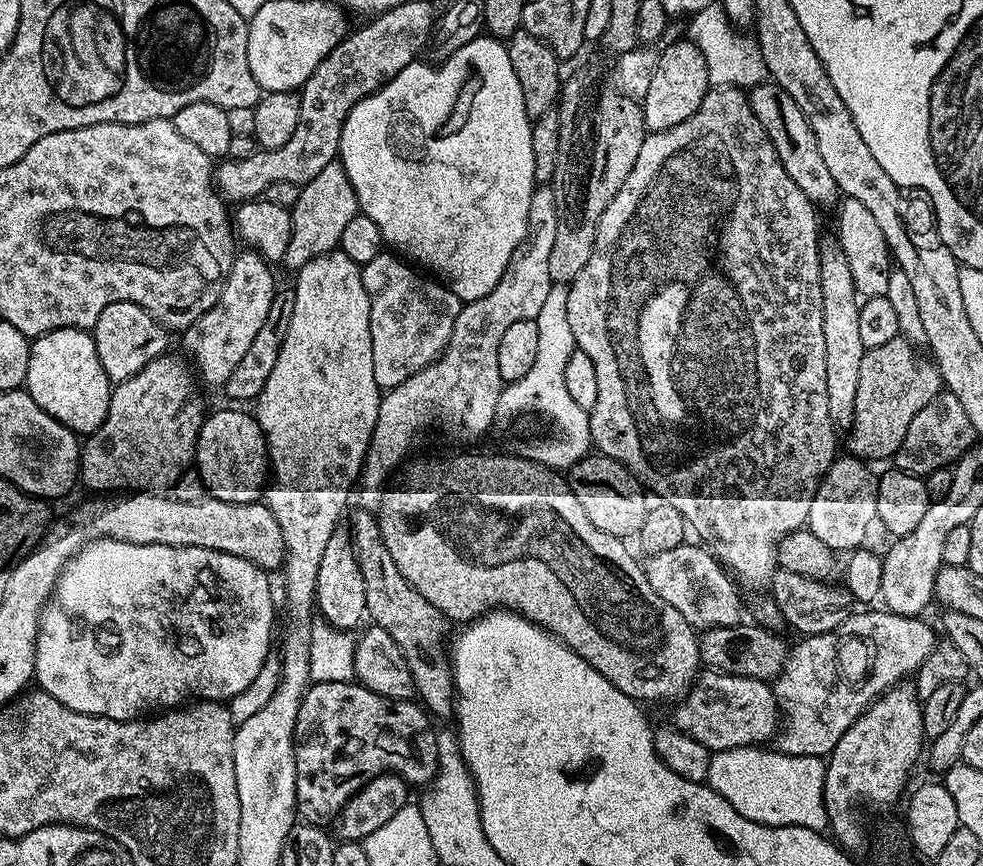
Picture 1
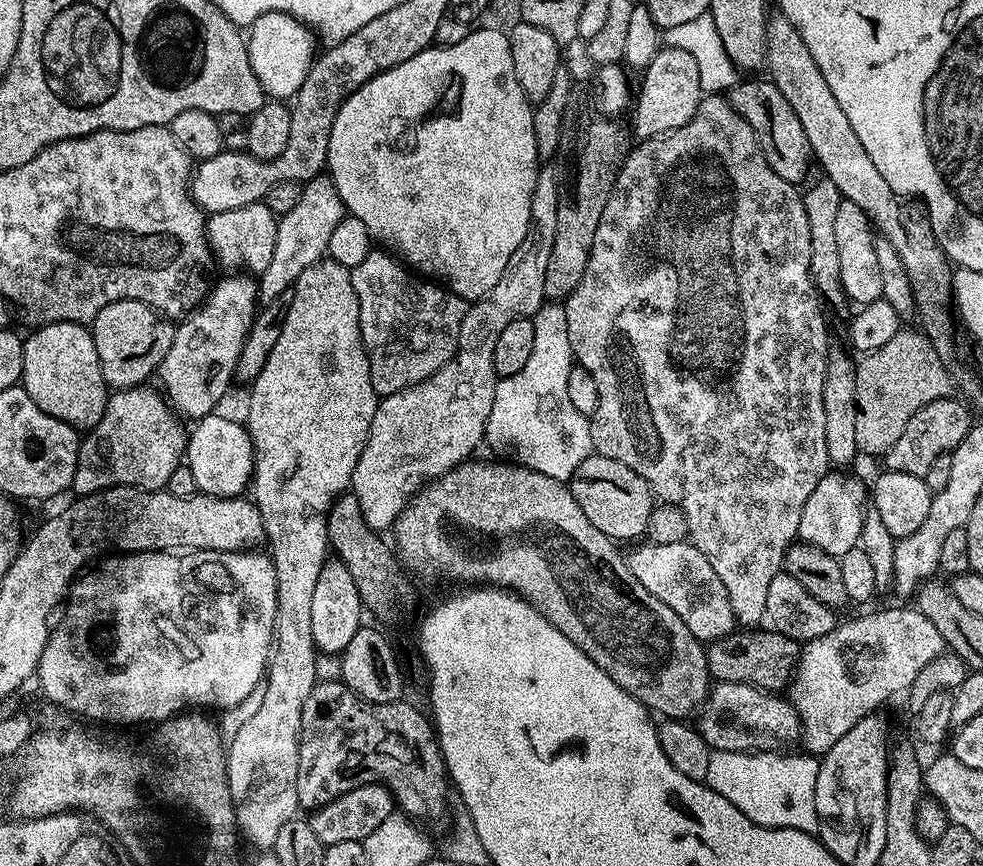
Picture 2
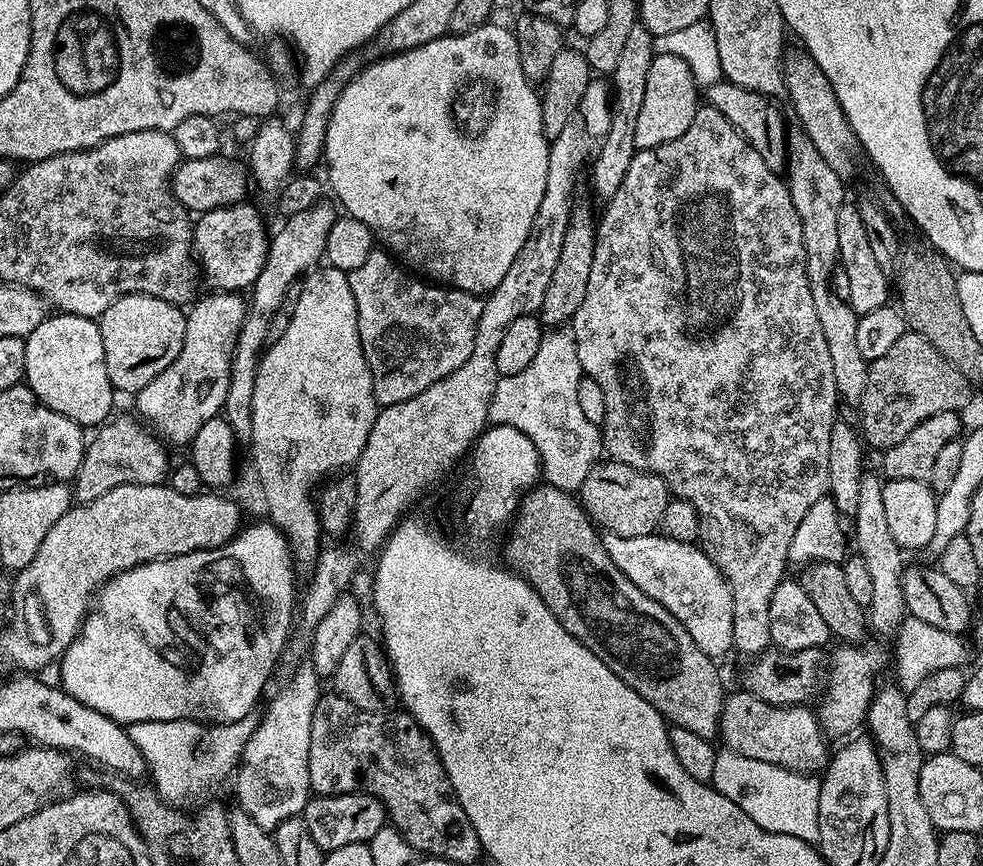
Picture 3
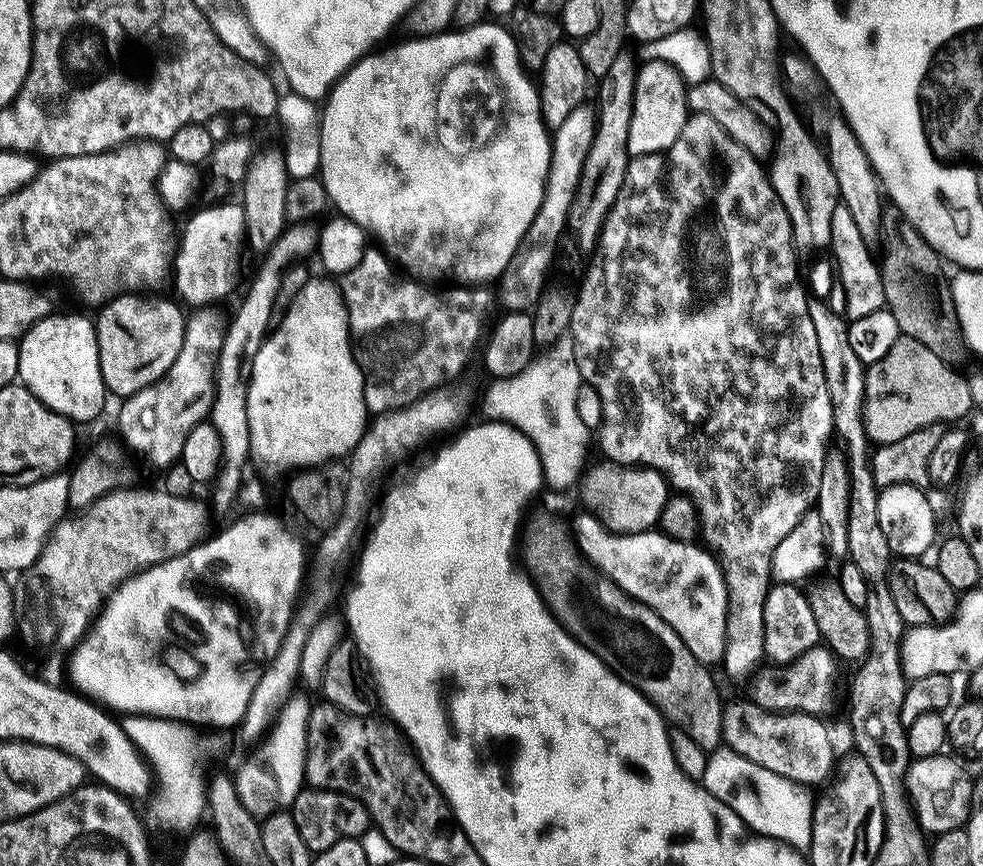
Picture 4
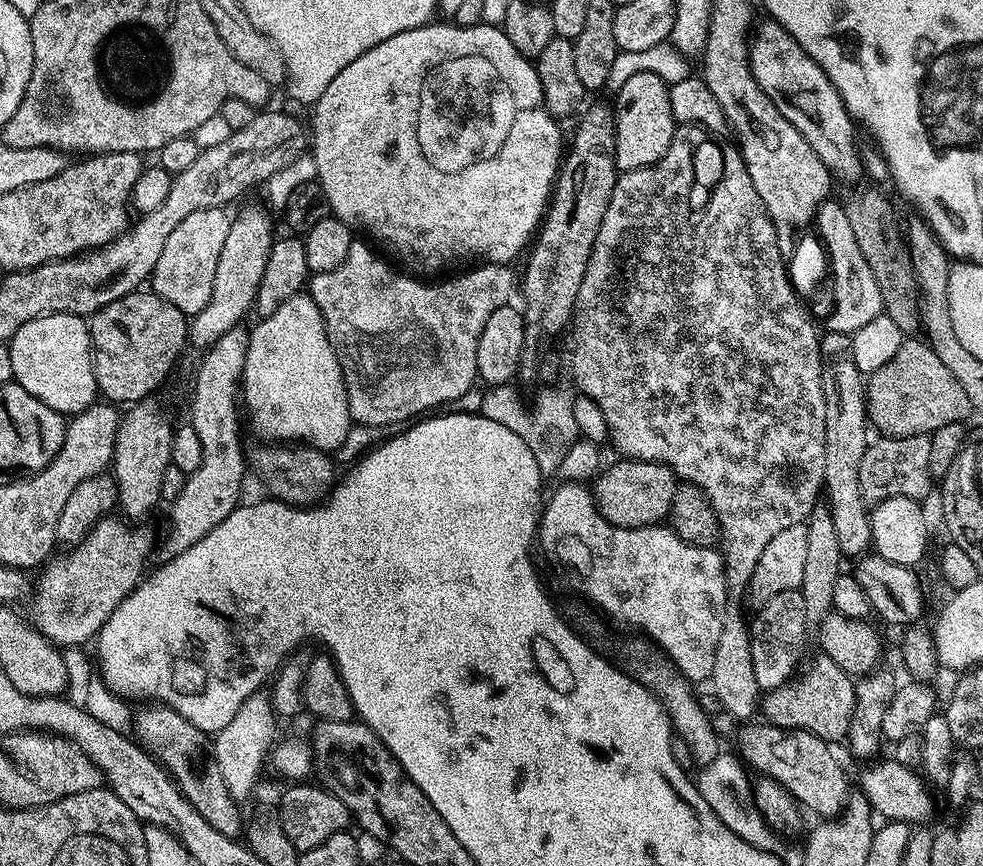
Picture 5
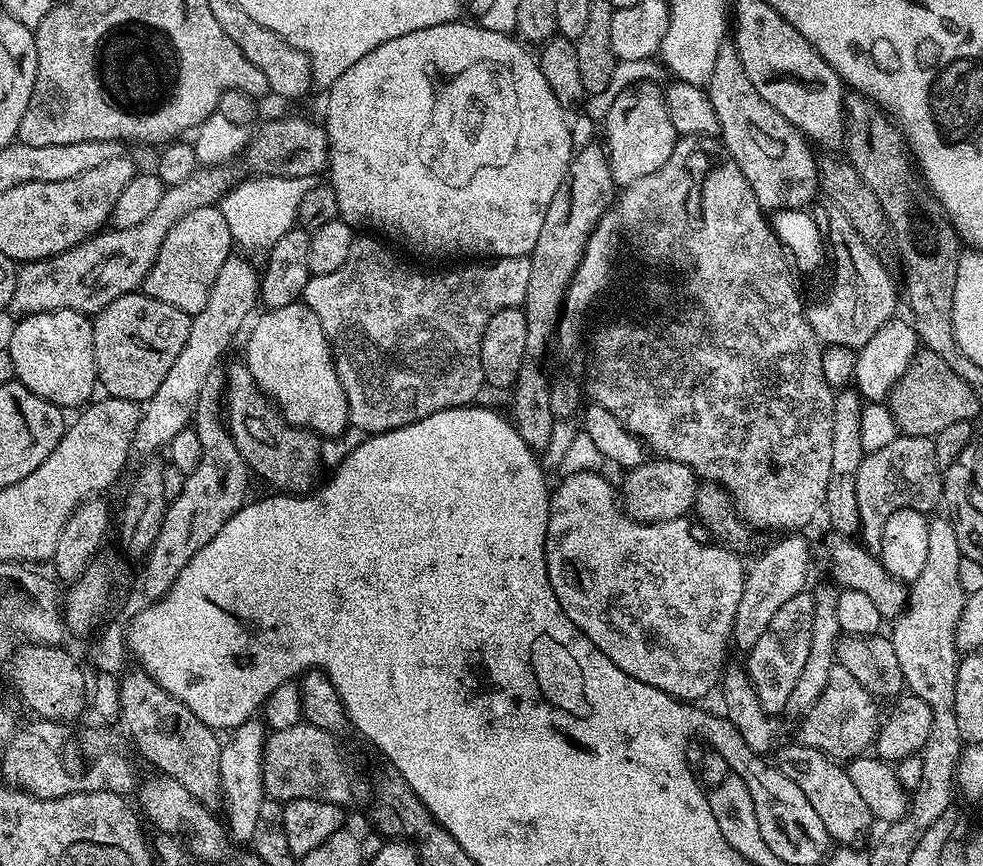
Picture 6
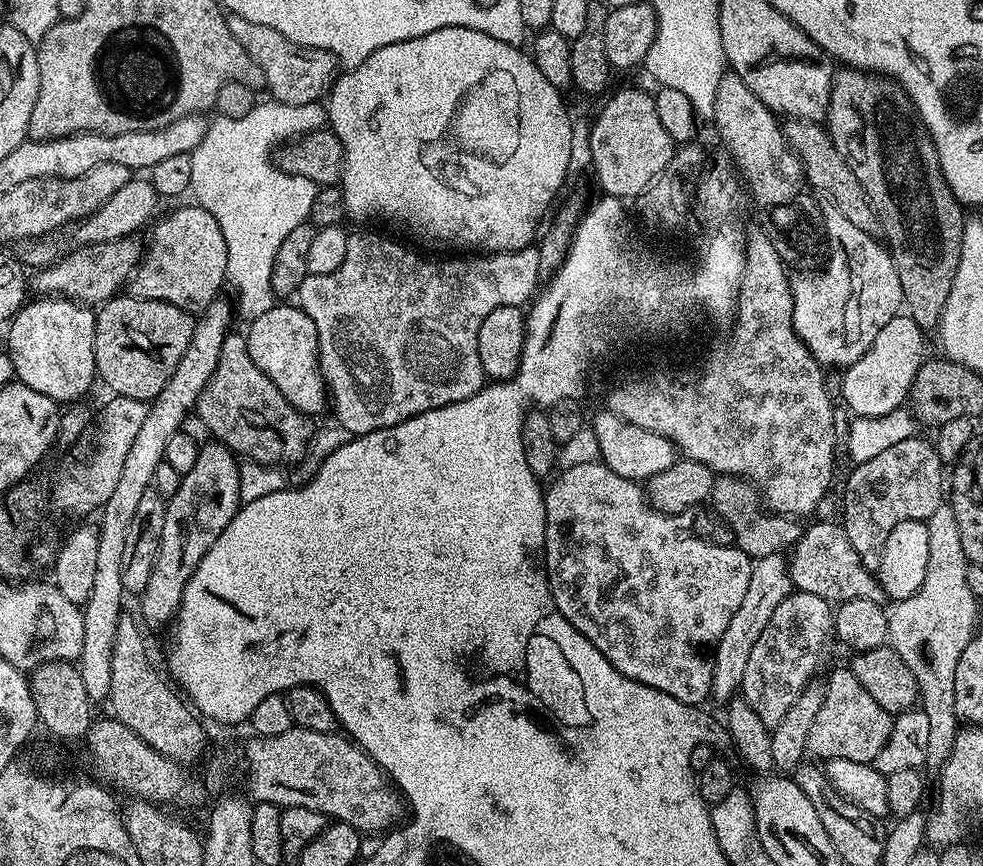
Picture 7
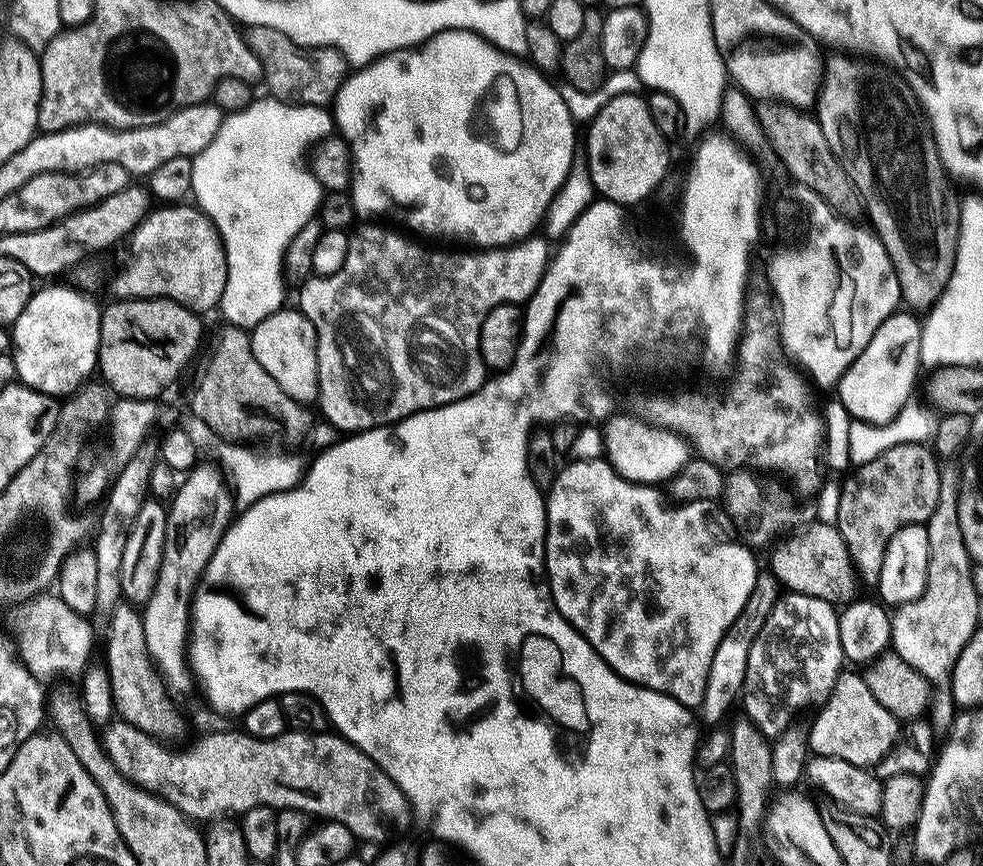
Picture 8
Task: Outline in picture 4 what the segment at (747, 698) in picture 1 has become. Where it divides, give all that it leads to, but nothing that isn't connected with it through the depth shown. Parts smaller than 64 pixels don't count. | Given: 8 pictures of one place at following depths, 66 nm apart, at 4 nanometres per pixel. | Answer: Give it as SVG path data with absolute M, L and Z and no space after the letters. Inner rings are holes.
M748 700L723 709L722 736L727 747L742 754L742 758L766 770L774 770L774 774L782 774L782 778L793 780L796 784L813 786L827 776L829 779L834 768L832 736L820 716L810 716L806 712L767 712L759 704Z

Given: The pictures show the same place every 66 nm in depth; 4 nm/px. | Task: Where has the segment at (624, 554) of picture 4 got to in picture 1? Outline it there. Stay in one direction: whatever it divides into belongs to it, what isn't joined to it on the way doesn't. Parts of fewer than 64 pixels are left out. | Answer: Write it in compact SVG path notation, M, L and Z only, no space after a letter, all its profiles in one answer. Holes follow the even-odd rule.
M685 542L674 550L662 550L647 557L643 569L650 586L654 586L654 594L666 598L666 602L670 602L670 606L674 606L674 610L678 610L678 614L697 630L741 623L741 593L733 577L707 547L696 544Z

